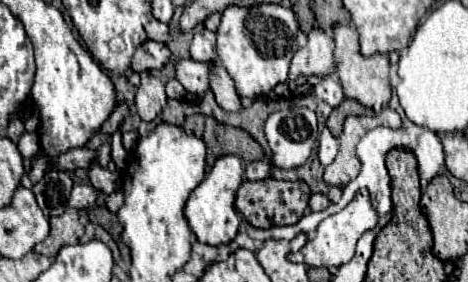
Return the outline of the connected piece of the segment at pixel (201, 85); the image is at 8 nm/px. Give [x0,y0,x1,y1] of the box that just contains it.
[176,59,210,97]

